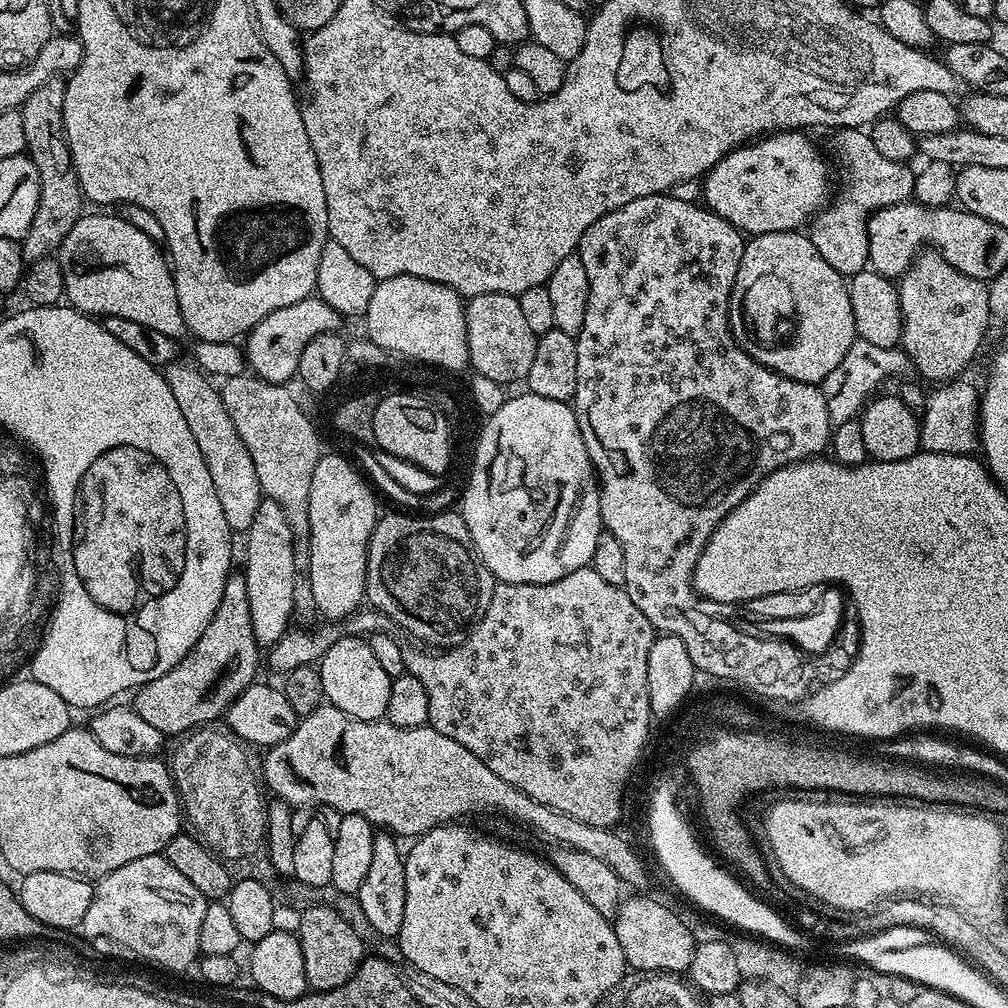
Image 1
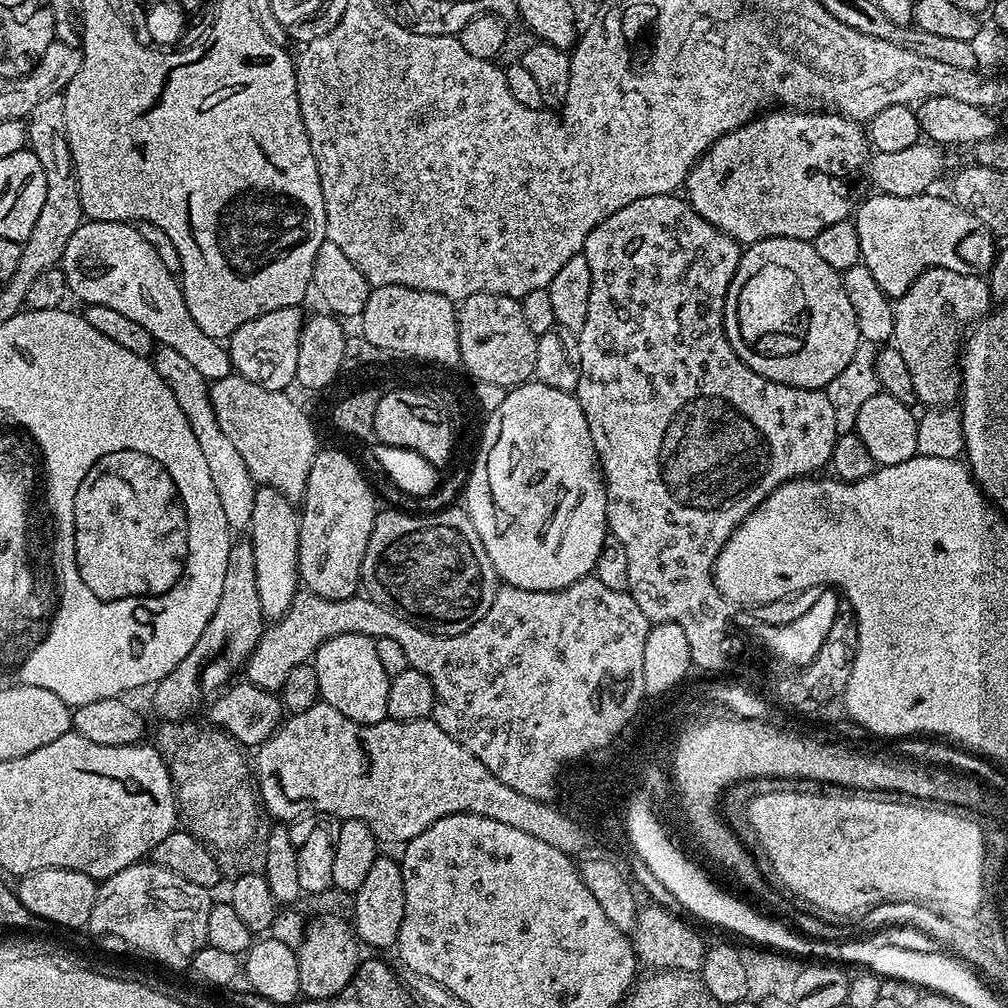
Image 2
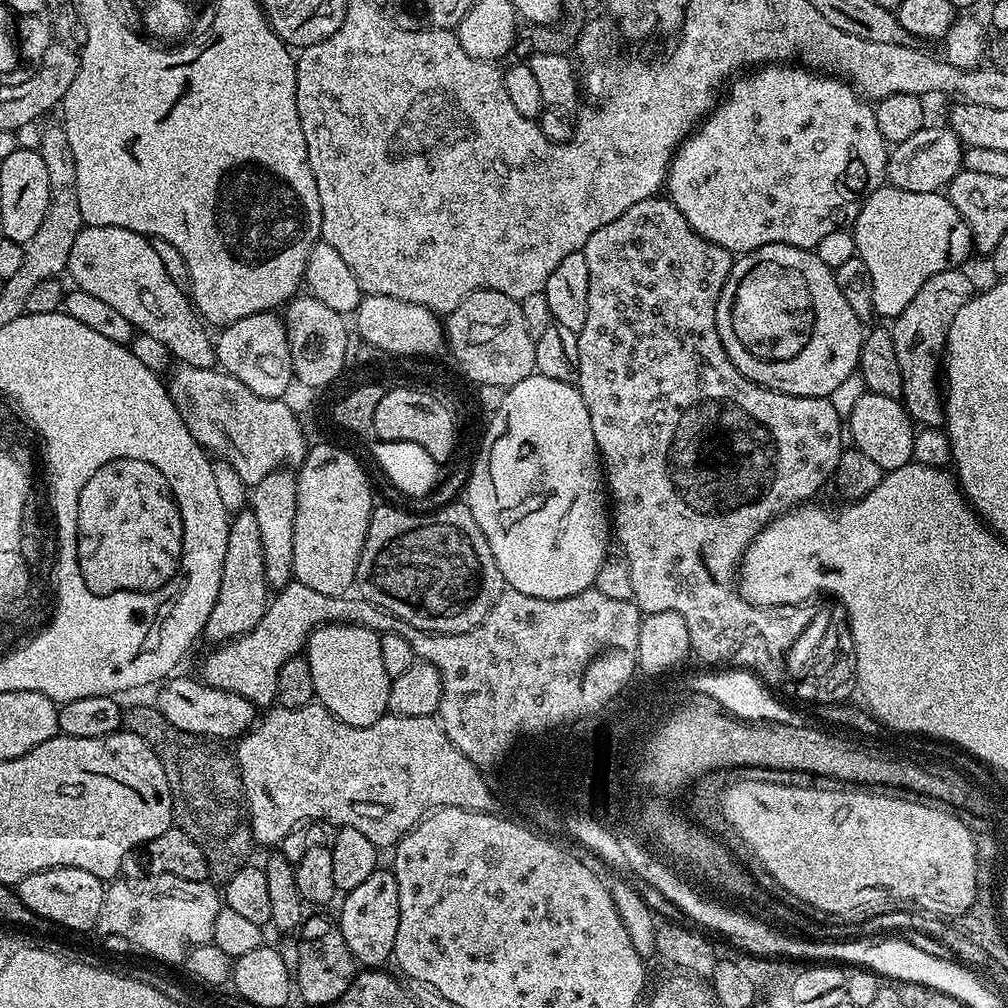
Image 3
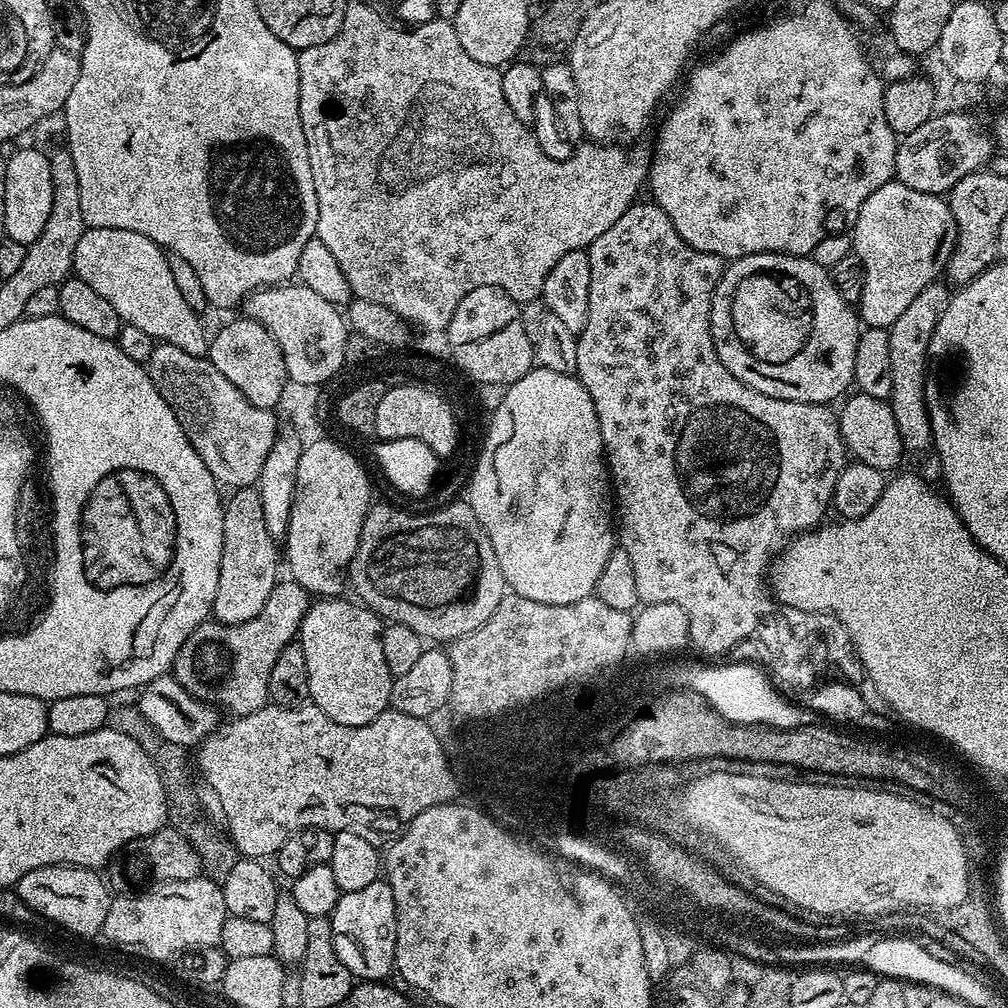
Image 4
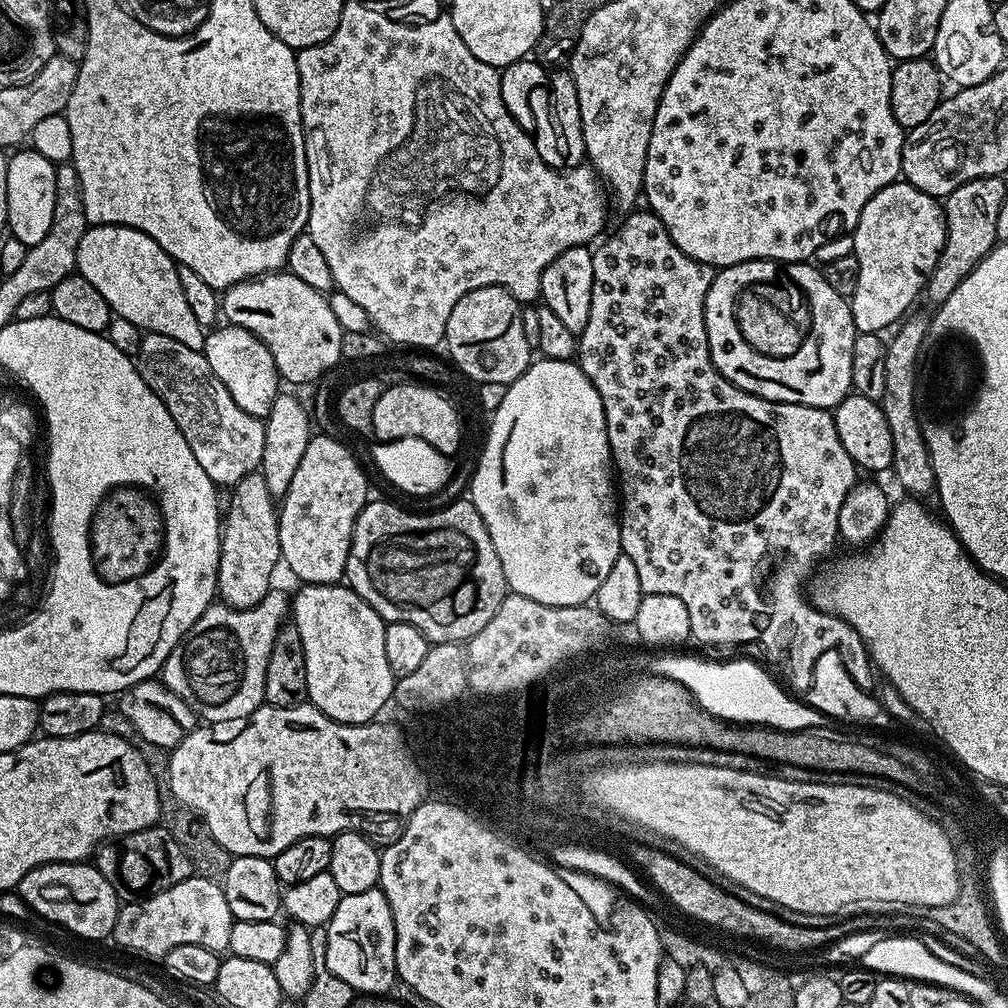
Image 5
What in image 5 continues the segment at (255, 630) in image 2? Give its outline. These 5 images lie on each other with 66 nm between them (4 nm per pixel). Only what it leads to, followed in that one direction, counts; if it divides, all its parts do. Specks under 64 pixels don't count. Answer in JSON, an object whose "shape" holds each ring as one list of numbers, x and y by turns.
{"shape":[[259,470,231,485,230,492,232,497,226,500,222,514,216,590,219,599,230,607,249,608,273,591,272,575,276,572,276,564,278,568,281,563,278,504,270,490,266,490,266,478]]}

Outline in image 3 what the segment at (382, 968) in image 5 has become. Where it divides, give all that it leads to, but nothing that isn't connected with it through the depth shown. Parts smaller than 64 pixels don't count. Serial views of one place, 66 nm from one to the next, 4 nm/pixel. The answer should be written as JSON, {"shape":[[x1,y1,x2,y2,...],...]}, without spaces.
{"shape":[[377,866,374,874,366,878,354,890,350,890,343,897,344,905,340,908,338,923,342,936,346,938,346,946,350,946,350,954,355,958,357,965,368,970,376,970,393,959,394,938,398,934,398,918,400,917,400,903,398,902,398,882,391,867]]}

